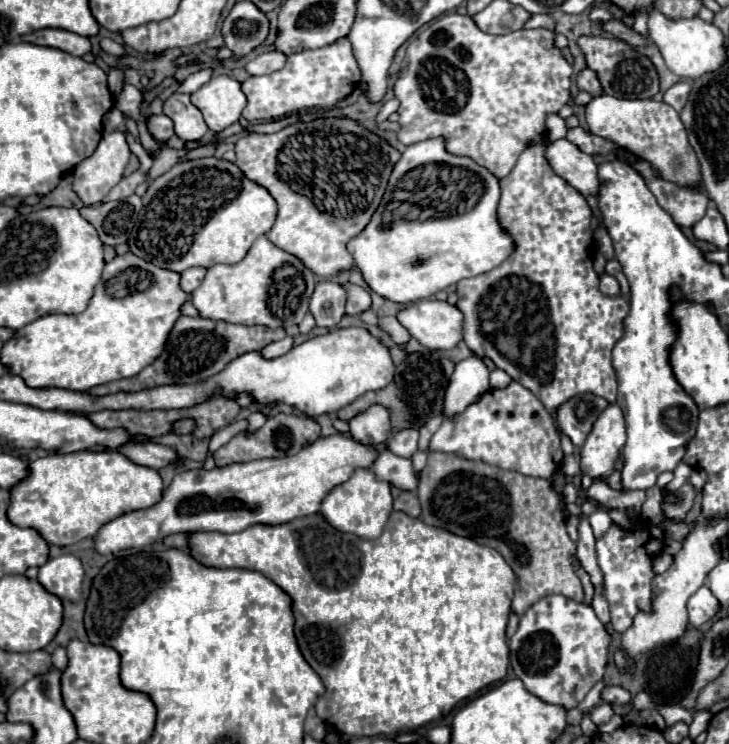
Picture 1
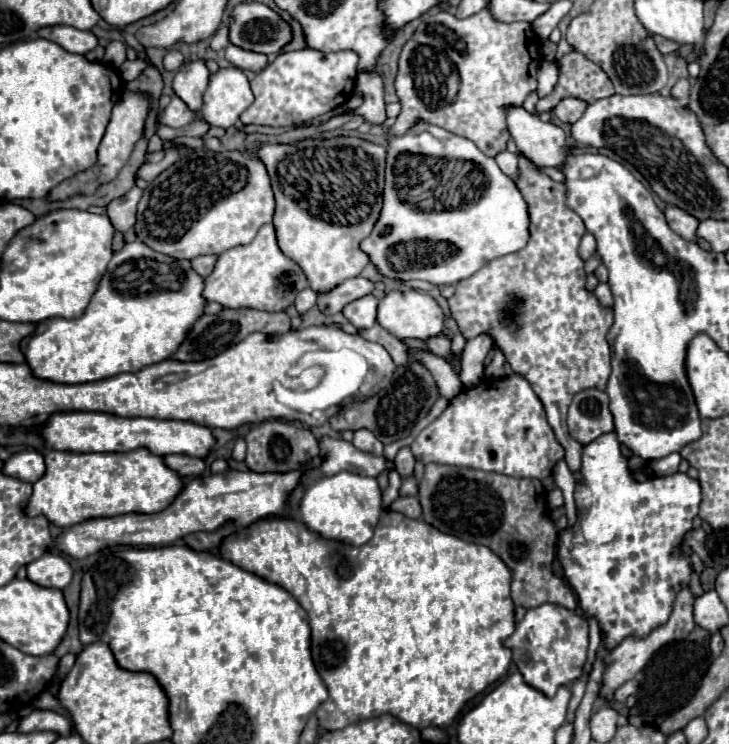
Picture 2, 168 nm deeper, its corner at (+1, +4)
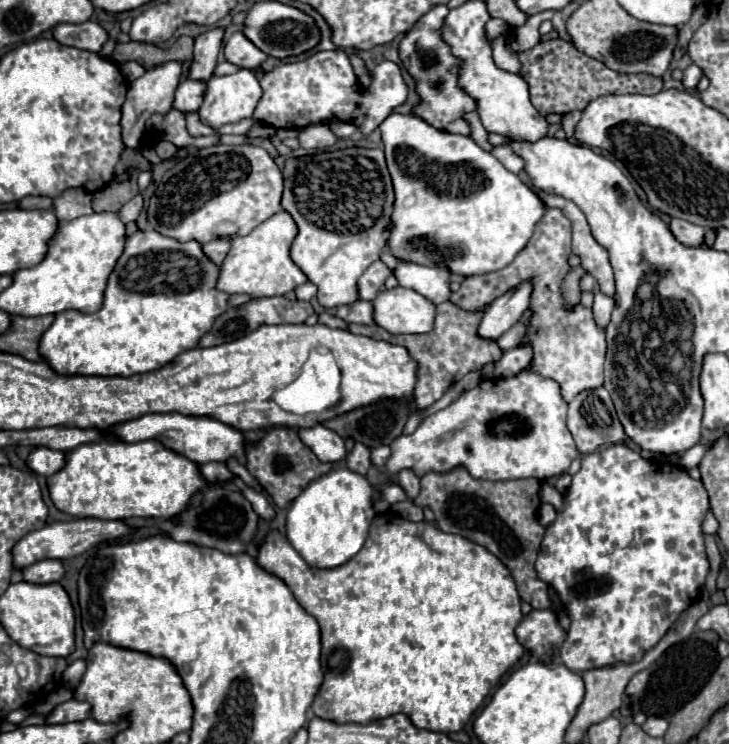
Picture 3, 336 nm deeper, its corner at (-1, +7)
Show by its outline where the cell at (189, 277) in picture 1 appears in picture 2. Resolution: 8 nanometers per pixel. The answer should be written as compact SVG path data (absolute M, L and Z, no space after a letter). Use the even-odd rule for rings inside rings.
M206 254L206 256L196 256L192 260L192 268L200 274L200 276L208 276L212 270L214 270L214 264L216 264L218 256L216 254Z

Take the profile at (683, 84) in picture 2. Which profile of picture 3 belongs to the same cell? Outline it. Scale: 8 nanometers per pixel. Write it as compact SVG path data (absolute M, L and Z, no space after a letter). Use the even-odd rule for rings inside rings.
M690 65L690 67L684 71L682 85L684 85L686 89L694 89L694 87L696 87L696 83L700 81L700 77L702 77L702 71L700 71L700 67L698 67L698 65Z

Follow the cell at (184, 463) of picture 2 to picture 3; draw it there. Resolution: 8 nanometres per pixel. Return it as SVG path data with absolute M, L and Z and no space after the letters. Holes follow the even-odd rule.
M204 463L204 465L198 465L198 469L200 469L202 479L206 479L208 483L232 479L232 473L228 471L226 463Z

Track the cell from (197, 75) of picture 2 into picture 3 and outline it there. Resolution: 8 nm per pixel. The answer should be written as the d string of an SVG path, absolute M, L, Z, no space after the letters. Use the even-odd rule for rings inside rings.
M210 29L194 41L194 59L188 69L188 79L192 81L208 81L214 73L216 59L222 45L222 29Z

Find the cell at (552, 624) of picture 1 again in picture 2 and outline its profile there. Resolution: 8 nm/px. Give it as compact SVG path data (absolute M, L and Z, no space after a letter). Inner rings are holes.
M544 604L536 610L528 610L524 620L516 626L514 634L506 640L506 646L514 652L514 662L530 686L544 690L544 694L556 694L558 686L574 684L582 674L588 650L588 622L580 614L564 610L562 606Z

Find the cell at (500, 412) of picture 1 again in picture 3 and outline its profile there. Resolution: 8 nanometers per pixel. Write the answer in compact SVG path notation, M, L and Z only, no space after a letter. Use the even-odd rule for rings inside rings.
M520 371L506 379L484 379L478 387L464 391L446 409L426 417L412 435L400 435L390 443L392 455L386 461L390 473L400 469L412 469L418 477L428 471L446 473L454 467L464 467L476 479L548 479L568 471L570 463L580 457L574 439L566 427L566 403L560 397L560 387L552 379L544 379L530 371Z

